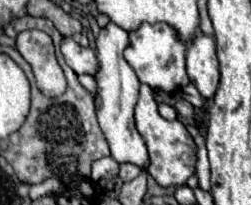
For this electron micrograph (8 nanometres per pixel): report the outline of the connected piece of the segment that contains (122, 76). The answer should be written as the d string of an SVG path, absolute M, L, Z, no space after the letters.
M109 21L97 36L97 59L99 59L99 75L95 75L95 81L99 85L99 93L95 97L97 119L109 143L111 157L117 163L133 163L137 167L147 167L149 165L147 145L139 135L139 131L135 129L135 119L133 119L133 107L139 95L139 79L135 71L131 71L131 65L123 59L127 39L129 39L127 31L115 25L113 21Z

